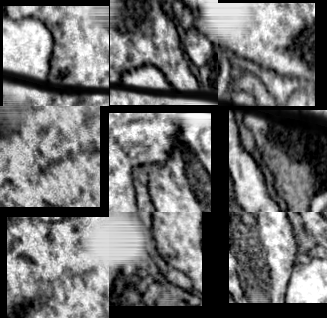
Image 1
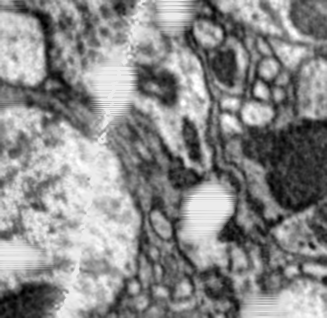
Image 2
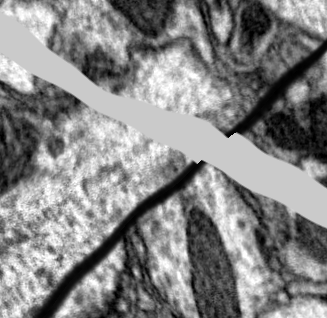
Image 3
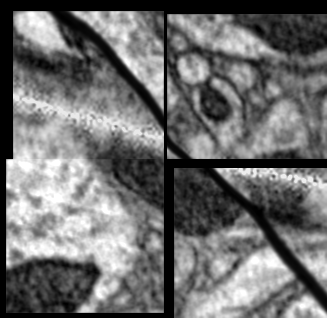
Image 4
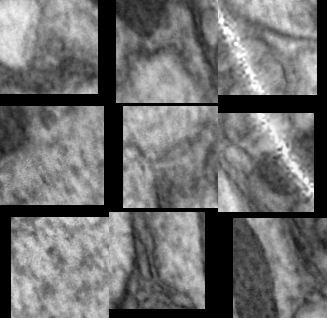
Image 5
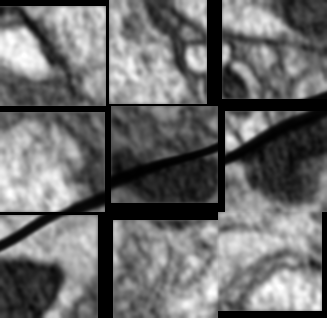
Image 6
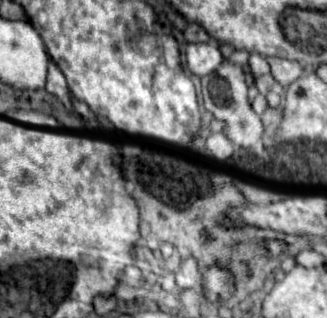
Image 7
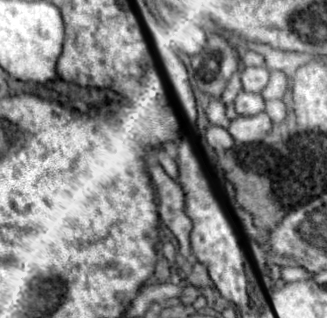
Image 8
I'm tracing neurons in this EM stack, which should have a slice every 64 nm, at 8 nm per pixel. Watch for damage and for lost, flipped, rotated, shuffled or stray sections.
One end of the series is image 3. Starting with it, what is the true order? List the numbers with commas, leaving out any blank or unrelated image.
3, 5, 1, 8, 2, 7, 6, 4

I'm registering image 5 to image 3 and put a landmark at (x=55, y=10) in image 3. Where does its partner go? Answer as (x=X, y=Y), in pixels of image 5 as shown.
(x=31, y=8)

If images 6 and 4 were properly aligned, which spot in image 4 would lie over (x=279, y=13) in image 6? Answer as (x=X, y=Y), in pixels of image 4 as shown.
(x=264, y=36)

